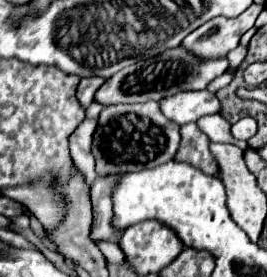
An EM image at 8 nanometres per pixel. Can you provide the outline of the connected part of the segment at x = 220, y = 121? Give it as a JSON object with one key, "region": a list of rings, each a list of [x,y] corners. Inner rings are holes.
{"region":[[[219,113],[209,115],[209,119],[199,119],[197,125],[199,125],[199,129],[209,137],[209,141],[233,143],[233,145],[237,145],[237,147],[241,147],[241,149],[247,149],[247,143],[245,143],[245,141],[235,141],[235,139],[233,139],[233,135],[231,135],[231,131],[229,131],[231,125],[229,125]]]}

